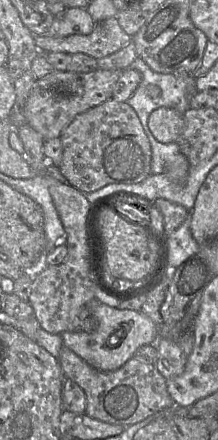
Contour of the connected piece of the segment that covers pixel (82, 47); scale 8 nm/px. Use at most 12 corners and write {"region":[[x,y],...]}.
{"region":[[116,17],[88,35],[35,37],[41,53],[84,53],[117,52],[132,37]]}

